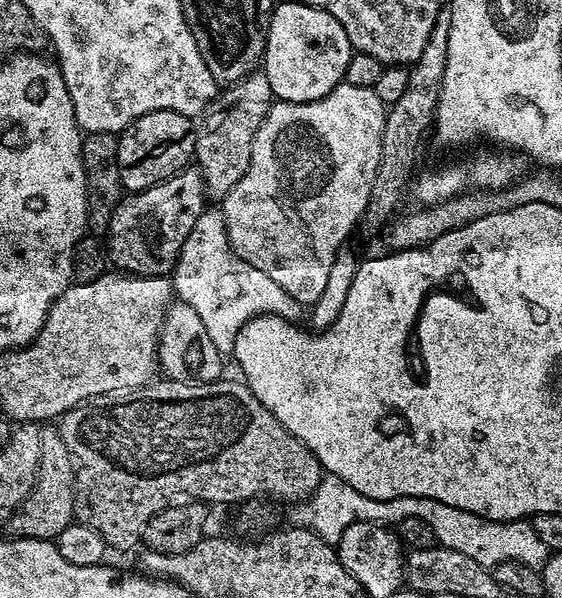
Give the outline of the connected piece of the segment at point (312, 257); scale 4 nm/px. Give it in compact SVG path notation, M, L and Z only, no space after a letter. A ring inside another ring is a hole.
M345 82L337 84L328 95L318 100L310 100L308 103L273 102L254 137L250 169L246 169L242 181L238 181L238 185L234 185L234 189L230 189L228 196L222 200L224 228L228 234L228 243L232 246L236 256L254 265L254 269L262 269L266 277L278 281L278 285L282 285L282 289L286 289L286 293L290 293L290 297L294 297L301 305L311 305L318 301L318 296L321 295L327 279L330 278L330 267L334 265L336 255L347 244L344 242L347 241L348 234L352 230L353 232L357 230L363 217L367 202L370 201L371 186L374 185L375 173L382 157L385 114L386 104L380 100L375 89L358 89L358 85Z

